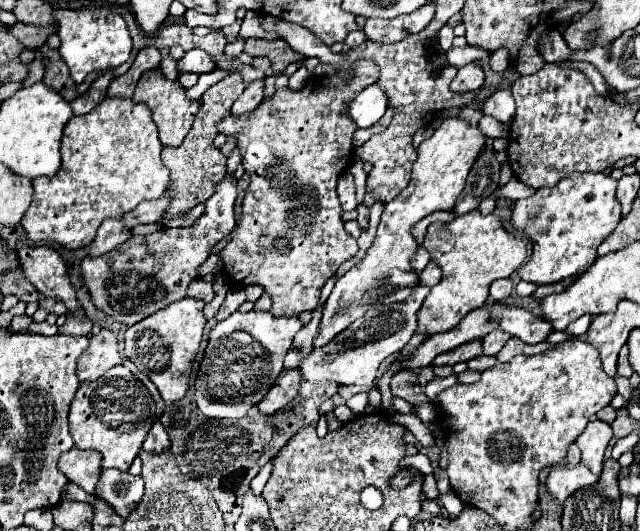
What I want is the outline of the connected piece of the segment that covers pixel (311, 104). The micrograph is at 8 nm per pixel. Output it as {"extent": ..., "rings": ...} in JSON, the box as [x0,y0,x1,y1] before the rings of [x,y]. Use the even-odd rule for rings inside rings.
{"extent":[217,59,379,317],"rings":[[[359,59],[349,67],[351,75],[337,73],[333,77],[323,77],[315,81],[311,77],[303,89],[277,89],[273,97],[263,99],[263,103],[249,115],[225,115],[217,129],[227,137],[235,137],[235,147],[241,155],[241,165],[251,177],[243,201],[241,221],[233,229],[227,245],[219,253],[227,277],[241,287],[261,285],[265,293],[273,297],[271,313],[277,317],[297,317],[303,311],[313,311],[319,303],[321,289],[329,277],[335,275],[341,263],[355,257],[359,251],[357,241],[345,233],[341,219],[341,203],[337,199],[337,179],[349,167],[353,159],[353,133],[357,131],[355,121],[347,115],[347,105],[365,87],[377,83],[379,67],[371,59]]]}

